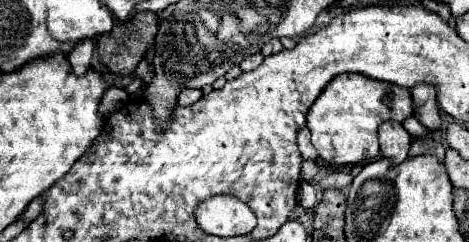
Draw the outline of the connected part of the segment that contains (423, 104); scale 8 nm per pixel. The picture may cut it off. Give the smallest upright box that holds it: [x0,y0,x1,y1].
[412,85,440,129]

